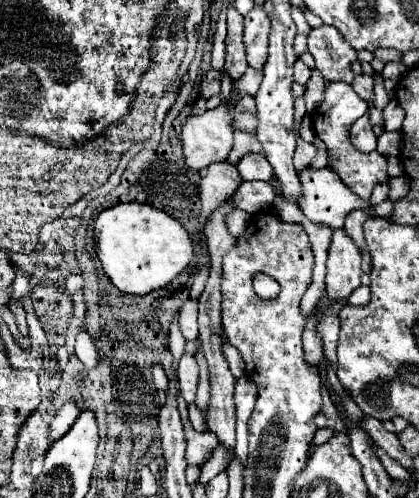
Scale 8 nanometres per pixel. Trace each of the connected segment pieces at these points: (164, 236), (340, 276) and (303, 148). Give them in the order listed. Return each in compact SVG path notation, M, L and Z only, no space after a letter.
M126 202L104 210L94 222L94 240L94 250L104 274L124 294L142 296L164 288L194 258L192 240L184 226L148 204Z
M342 228L334 230L326 274L326 294L332 298L330 304L346 302L348 296L360 286L360 276L360 252L356 244Z
M298 138L298 146L294 152L294 166L296 170L302 170L304 166L308 166L316 156L316 148L310 142L304 142L302 138Z

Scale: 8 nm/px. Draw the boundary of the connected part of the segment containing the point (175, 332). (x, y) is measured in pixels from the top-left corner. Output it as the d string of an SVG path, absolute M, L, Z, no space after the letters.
M178 314L175 316L169 330L169 347L172 352L174 367L177 372L178 362L184 354L185 339L179 329Z

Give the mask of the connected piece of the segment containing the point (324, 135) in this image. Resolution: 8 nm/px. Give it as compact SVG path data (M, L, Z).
M328 82L324 90L324 100L312 114L314 132L328 148L328 168L338 174L338 178L358 196L370 200L370 194L376 184L388 180L388 164L386 158L378 151L364 153L358 152L350 142L350 126L368 112L368 104L352 90L346 82Z

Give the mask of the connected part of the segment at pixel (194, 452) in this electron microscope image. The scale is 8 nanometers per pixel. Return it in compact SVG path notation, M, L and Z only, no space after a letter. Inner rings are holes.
M178 395L178 409L181 415L184 432L188 438L188 450L186 450L186 460L188 465L201 466L206 464L218 446L218 440L214 434L198 434L192 430L192 424L188 420L188 406L182 396Z

